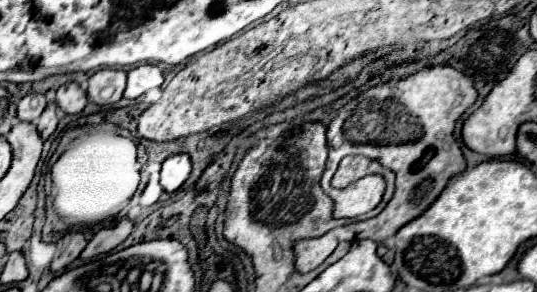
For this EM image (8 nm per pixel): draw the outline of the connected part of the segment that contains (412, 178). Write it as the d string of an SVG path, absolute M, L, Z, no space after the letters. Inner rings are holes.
M437 66L437 68L427 68L423 72L417 72L415 76L403 78L399 82L387 82L383 86L377 86L365 94L359 94L353 102L345 104L337 112L335 120L327 130L329 160L321 178L323 192L335 202L333 218L355 218L373 210L381 202L386 189L383 177L379 174L371 174L357 180L345 190L335 190L335 188L329 190L329 182L339 162L347 154L363 154L391 168L397 176L395 182L397 190L393 200L379 216L357 224L333 228L325 236L309 240L309 244L295 244L297 272L305 274L317 268L337 248L339 242L352 243L369 238L379 244L387 244L387 240L393 238L399 228L409 224L409 220L421 216L421 212L425 212L425 208L429 208L429 204L437 200L437 196L445 190L445 186L463 170L467 170L467 162L453 136L453 130L457 120L467 112L467 108L475 104L475 100L477 100L477 92L473 88L473 82L465 74L449 66ZM429 148L435 154L425 164L425 168L421 168L419 160Z

